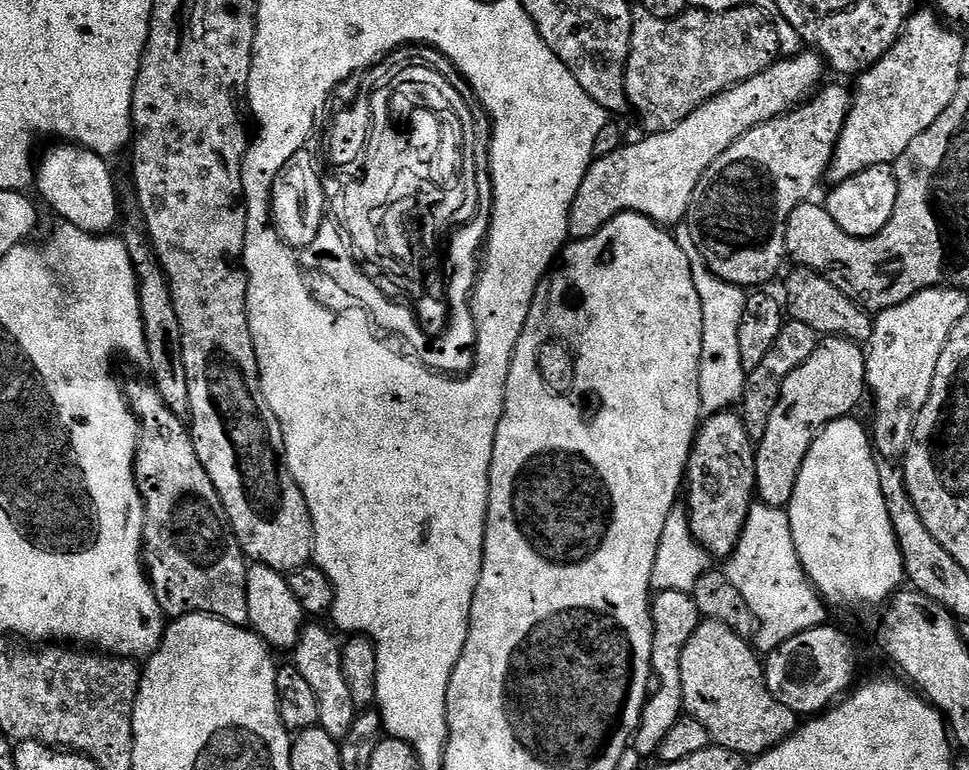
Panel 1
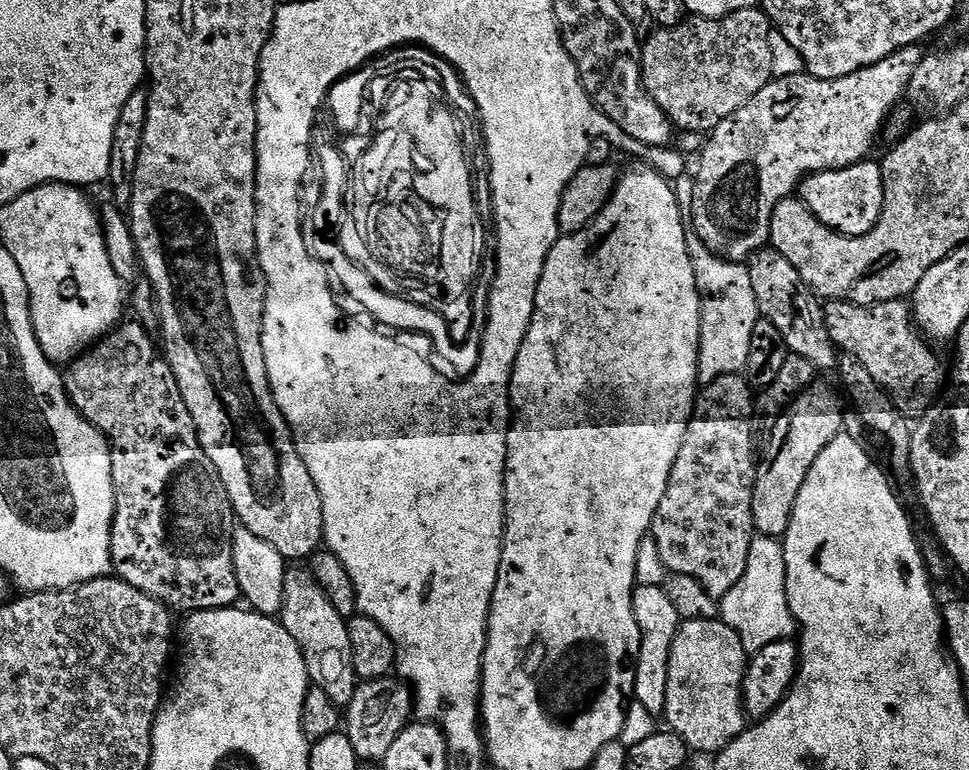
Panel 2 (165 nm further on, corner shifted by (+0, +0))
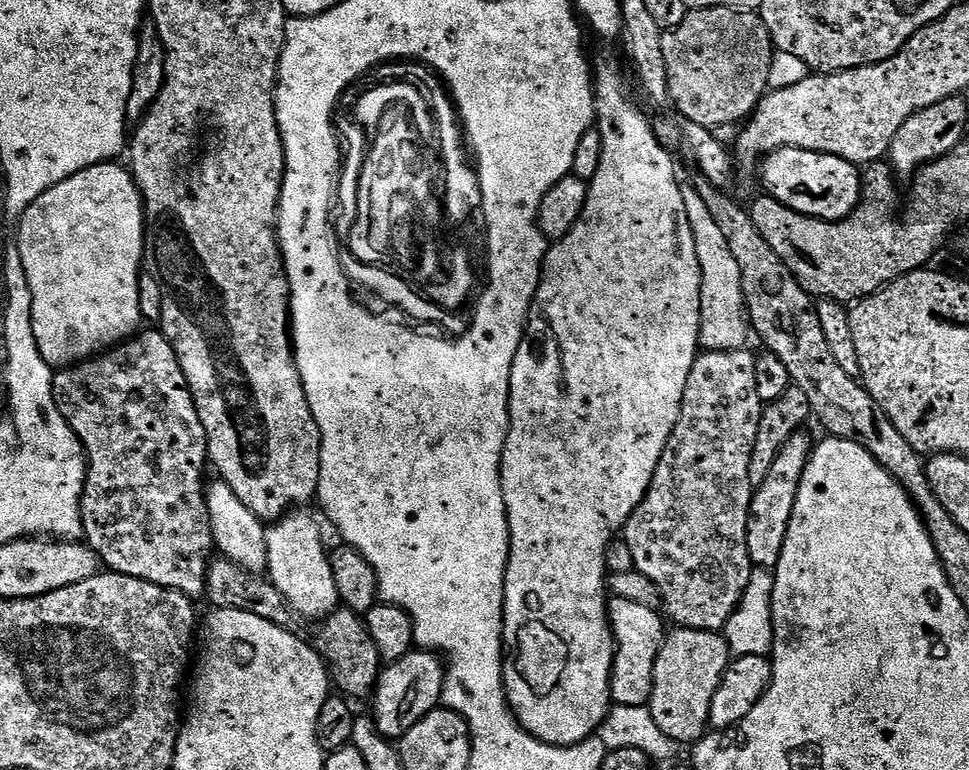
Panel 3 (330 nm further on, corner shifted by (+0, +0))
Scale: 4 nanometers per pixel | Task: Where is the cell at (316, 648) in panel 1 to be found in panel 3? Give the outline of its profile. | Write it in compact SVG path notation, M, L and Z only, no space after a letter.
M293 510L287 516L269 523L266 528L267 579L282 594L293 613L308 620L323 621L340 604L338 586L334 586L334 570L330 570L329 549L324 548L320 524L308 510Z

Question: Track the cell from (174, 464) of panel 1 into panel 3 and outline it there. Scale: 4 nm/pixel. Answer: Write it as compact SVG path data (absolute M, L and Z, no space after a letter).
M141 330L135 336L125 340L124 343L108 349L107 352L100 353L99 356L93 356L72 365L70 368L57 371L52 378L52 393L62 418L66 418L66 422L80 439L80 445L84 447L88 472L84 475L84 493L80 495L80 517L84 527L83 539L88 547L99 556L101 565L105 569L123 576L138 578L150 582L154 586L162 586L175 592L181 592L183 596L189 598L203 597L208 586L208 565L214 556L203 472L204 464L206 468L209 463L208 439L206 438L206 430L198 418L198 410L192 397L192 391L188 389L186 374L182 374L182 366L163 331L155 331Z

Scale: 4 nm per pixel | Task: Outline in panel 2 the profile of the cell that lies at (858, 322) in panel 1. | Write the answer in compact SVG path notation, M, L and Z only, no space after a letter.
M907 299L881 304L830 300L823 305L823 310L826 330L837 349L858 358L866 366L874 382L886 390L901 414L919 418L936 403L946 384L946 368L944 372L939 354L932 349L935 347L922 335Z

